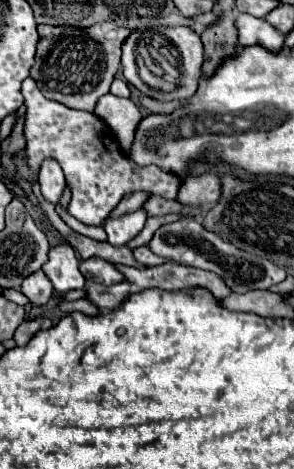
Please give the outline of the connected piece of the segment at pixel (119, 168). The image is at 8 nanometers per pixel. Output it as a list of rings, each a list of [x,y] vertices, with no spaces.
[[[27,77],[23,81],[25,91],[25,157],[31,171],[39,171],[43,161],[55,159],[63,173],[67,187],[71,189],[69,213],[87,225],[103,225],[109,211],[127,195],[135,191],[145,191],[149,195],[159,195],[163,199],[175,199],[181,179],[177,175],[159,171],[159,167],[135,167],[123,157],[123,151],[111,133],[111,129],[93,113],[69,109],[57,101],[49,101],[37,89],[35,81]]]

